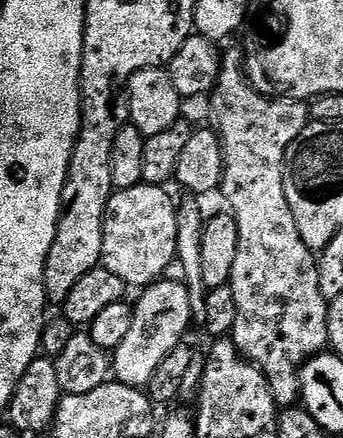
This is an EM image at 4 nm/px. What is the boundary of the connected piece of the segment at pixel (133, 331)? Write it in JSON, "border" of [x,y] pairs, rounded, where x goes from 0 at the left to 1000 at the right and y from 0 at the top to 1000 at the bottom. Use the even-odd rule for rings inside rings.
{"border":[[[469,635],[431,651],[391,685],[379,753],[356,790],[332,799],[321,822],[321,840],[341,877],[364,877],[382,886],[429,888],[437,863],[449,863],[449,845],[545,767],[548,749],[563,747],[554,708],[554,671],[522,637]]]}

